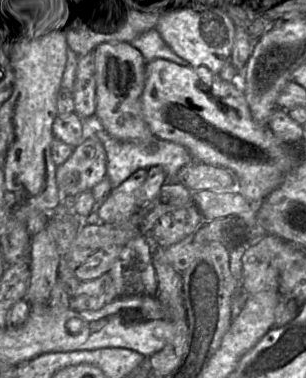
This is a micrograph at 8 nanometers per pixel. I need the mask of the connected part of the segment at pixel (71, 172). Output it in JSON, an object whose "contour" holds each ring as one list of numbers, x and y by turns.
{"contour":[[87,135,65,163,57,166,56,183,63,199,92,190,106,177,107,156,96,135]]}

